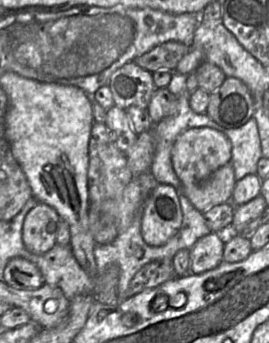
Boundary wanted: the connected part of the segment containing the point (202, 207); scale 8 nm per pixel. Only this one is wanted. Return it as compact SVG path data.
M231 160L206 180L192 186L182 186L182 192L201 213L214 206L230 202L236 180Z

